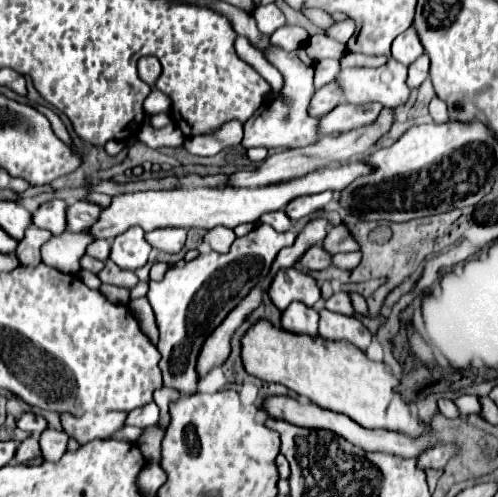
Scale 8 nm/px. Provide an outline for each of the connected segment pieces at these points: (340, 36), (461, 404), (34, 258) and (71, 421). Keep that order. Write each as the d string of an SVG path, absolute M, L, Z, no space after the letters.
M347 18L347 20L343 20L343 22L335 22L335 24L331 24L331 26L325 30L325 34L327 34L329 38L333 38L333 40L337 40L337 42L343 42L343 44L353 36L353 32L355 32L355 22L353 22L351 18Z
M461 396L455 400L461 416L469 416L469 414L477 414L481 412L481 404L479 404L479 398L477 396Z
M29 226L29 232L25 232L25 236L17 244L17 258L19 258L19 262L21 264L33 264L33 266L37 266L41 262L39 248L49 238L51 238L49 230L41 230L41 228Z
M107 412L101 416L85 414L79 418L73 414L61 414L61 426L79 444L85 444L89 440L109 438L115 430L123 426L125 416L127 416L125 412Z

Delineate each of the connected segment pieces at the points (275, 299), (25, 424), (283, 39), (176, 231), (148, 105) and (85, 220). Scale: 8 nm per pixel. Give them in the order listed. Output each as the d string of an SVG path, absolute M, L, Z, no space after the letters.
M281 268L277 276L273 276L269 284L269 298L279 308L285 310L293 300L299 300L307 306L315 306L315 302L321 298L317 282L309 276L293 268Z
M27 412L27 414L23 414L23 416L17 420L17 426L19 426L21 430L33 434L33 436L39 436L39 434L47 428L47 422L45 422L45 418Z
M281 26L277 28L273 34L271 34L271 42L281 46L283 50L295 50L295 48L301 48L305 46L309 34L305 28L301 26Z
M159 228L147 232L145 240L149 240L149 244L161 252L177 254L185 244L185 236L187 236L185 228Z
M153 84L151 86L151 94L143 102L143 108L145 108L147 114L155 114L155 112L163 112L163 110L167 112L171 108L171 100L163 92L159 92L155 88L155 84Z
M77 200L77 204L69 204L69 232L85 232L89 230L97 218L99 218L99 212L101 208L93 202L87 202L87 200Z

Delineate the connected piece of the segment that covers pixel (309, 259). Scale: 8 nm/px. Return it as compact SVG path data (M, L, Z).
M313 246L309 248L309 252L305 252L305 256L301 256L299 264L307 270L323 270L331 266L331 254L327 254L321 246Z

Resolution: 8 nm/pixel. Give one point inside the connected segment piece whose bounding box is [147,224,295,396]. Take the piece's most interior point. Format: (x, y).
(189, 302)

